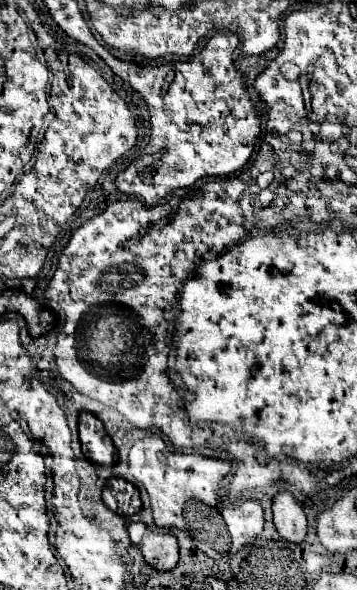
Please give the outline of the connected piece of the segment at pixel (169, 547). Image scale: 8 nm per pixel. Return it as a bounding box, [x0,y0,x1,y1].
[130,523,178,569]

